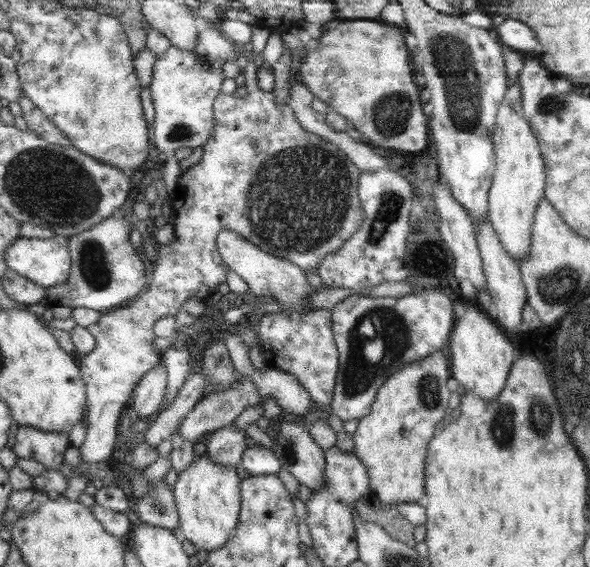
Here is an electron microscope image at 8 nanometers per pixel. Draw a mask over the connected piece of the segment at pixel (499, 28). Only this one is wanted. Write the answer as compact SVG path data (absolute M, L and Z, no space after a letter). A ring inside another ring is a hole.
M501 18L501 21L495 22L491 31L499 43L511 49L541 53L541 45L535 41L533 31L529 31L529 27L520 21Z

